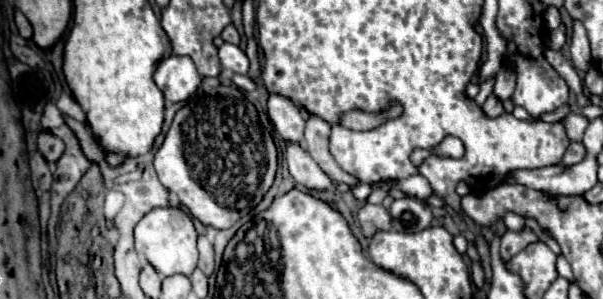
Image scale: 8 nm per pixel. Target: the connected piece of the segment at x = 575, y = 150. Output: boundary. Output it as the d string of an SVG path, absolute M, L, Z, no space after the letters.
M571 142L569 148L567 148L567 152L565 152L565 156L563 156L563 160L561 160L561 164L563 166L573 166L573 164L581 162L583 158L585 158L583 144L581 142Z

